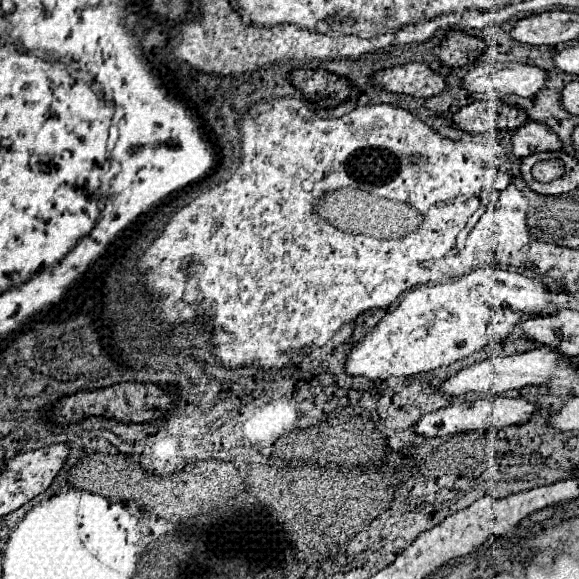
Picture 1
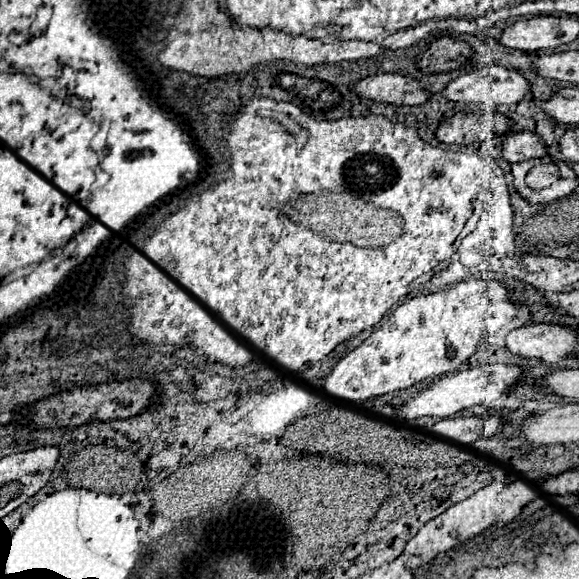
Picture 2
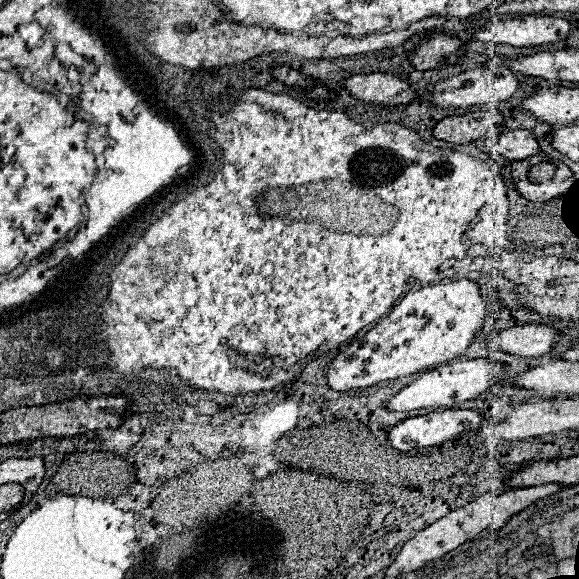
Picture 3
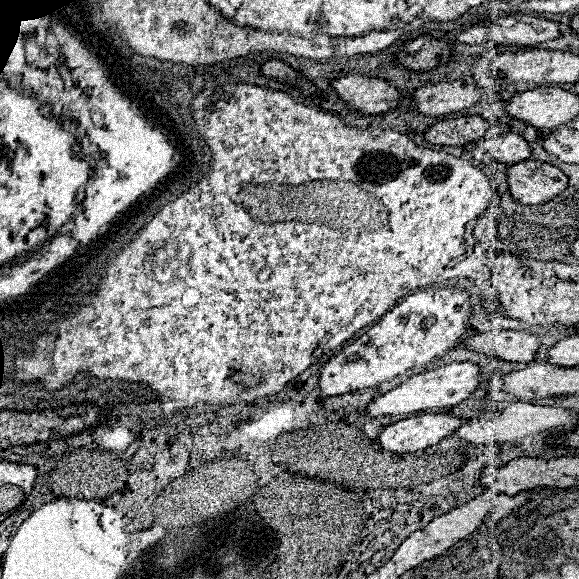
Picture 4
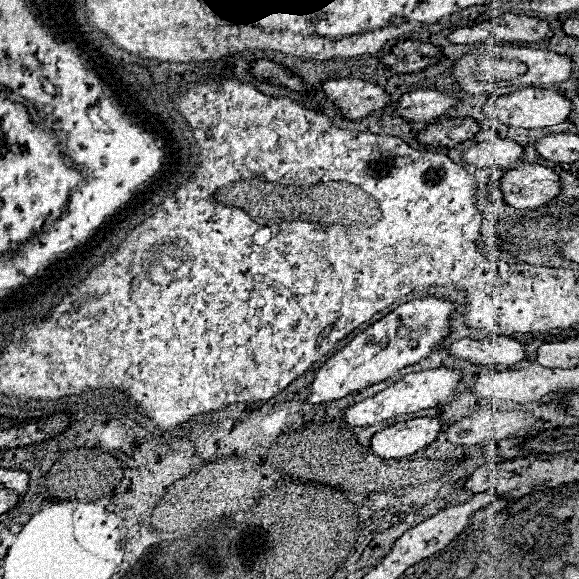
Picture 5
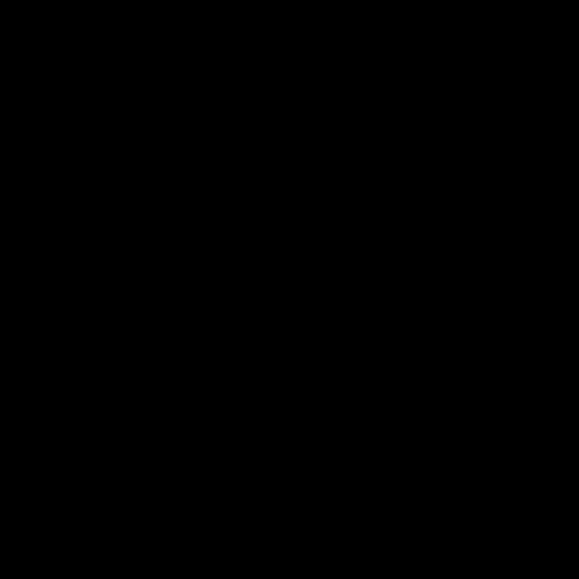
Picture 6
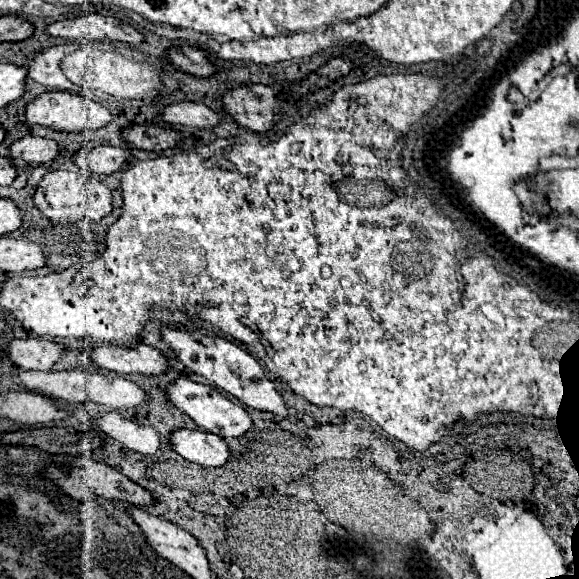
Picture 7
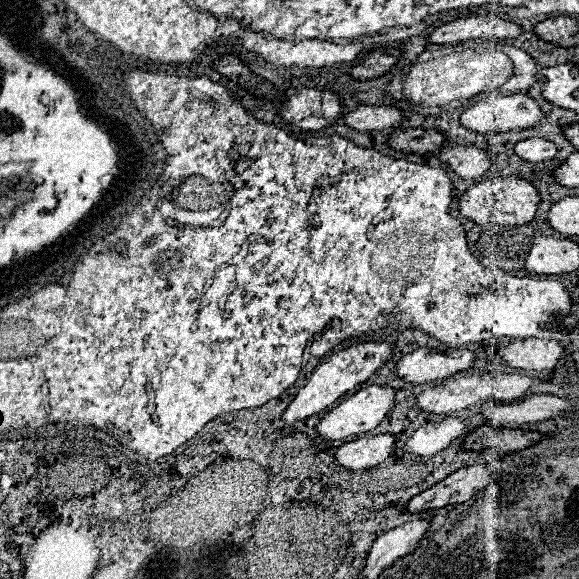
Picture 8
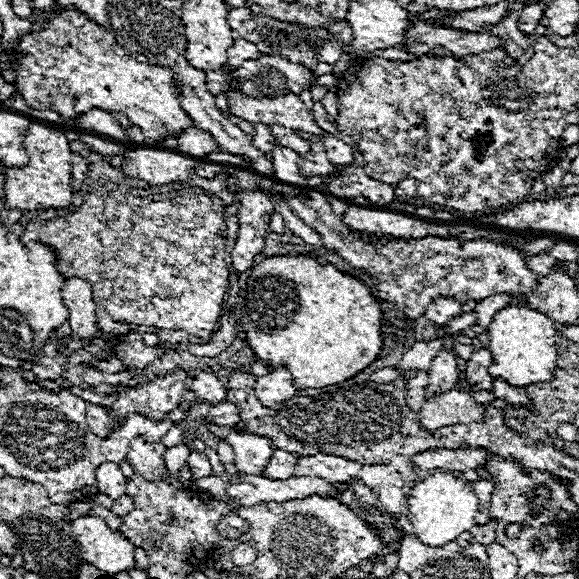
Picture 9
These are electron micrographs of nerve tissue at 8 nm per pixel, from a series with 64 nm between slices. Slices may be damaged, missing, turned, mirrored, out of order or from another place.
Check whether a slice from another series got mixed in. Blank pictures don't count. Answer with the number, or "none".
9

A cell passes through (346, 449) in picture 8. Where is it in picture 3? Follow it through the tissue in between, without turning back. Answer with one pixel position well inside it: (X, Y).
(432, 430)

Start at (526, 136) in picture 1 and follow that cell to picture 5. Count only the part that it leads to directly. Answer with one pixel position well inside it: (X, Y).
(507, 152)

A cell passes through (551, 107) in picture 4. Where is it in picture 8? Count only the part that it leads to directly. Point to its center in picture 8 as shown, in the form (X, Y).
(507, 114)

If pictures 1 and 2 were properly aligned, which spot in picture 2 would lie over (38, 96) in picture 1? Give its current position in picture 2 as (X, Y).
(31, 106)

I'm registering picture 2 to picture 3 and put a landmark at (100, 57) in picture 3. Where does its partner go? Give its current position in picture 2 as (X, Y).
(95, 65)

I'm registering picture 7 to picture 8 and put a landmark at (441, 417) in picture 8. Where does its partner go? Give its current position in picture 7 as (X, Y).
(137, 417)

